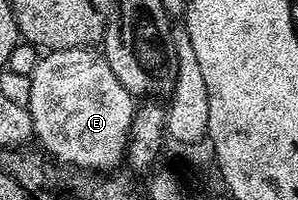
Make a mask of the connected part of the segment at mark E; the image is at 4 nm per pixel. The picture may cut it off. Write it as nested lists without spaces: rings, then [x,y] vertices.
[[[96,48],[57,49],[44,54],[30,76],[30,103],[37,141],[66,166],[107,173],[126,158],[134,96]]]

